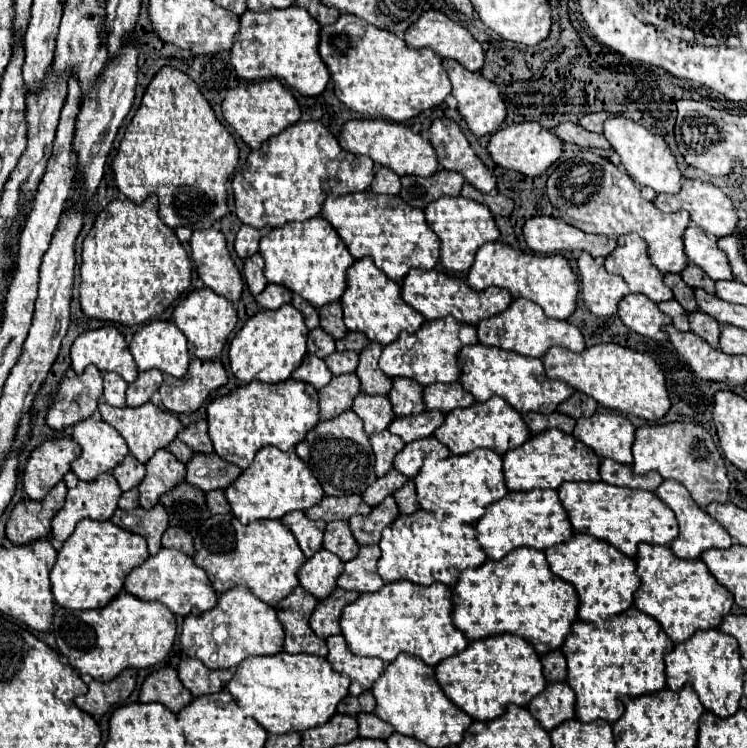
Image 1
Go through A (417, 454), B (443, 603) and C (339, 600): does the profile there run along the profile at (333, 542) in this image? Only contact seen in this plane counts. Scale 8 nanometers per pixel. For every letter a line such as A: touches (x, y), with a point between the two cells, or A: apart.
A: apart
B: apart
C: apart

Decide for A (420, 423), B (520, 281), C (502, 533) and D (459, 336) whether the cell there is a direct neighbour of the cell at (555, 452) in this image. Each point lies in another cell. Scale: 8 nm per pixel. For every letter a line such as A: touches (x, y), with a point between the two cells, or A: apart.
A: apart
B: apart
C: touches (532, 488)
D: apart

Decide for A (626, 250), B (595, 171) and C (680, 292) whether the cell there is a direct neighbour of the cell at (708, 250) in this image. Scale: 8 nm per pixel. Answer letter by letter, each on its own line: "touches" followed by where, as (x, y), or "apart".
A: apart
B: touches (683, 243)
C: apart

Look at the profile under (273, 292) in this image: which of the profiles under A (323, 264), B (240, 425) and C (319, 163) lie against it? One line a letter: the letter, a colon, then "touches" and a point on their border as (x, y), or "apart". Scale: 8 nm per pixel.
A: touches (282, 285)
B: apart
C: apart

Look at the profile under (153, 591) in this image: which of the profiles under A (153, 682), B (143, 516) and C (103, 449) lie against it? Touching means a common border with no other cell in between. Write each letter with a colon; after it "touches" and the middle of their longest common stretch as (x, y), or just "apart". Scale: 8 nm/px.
A: apart
B: touches (157, 552)
C: apart

